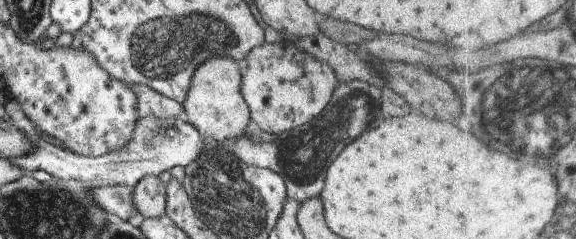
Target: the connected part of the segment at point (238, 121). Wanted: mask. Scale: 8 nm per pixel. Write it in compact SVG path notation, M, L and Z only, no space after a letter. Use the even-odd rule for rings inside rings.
M214 56L194 68L186 97L182 103L183 120L199 133L200 140L216 144L242 136L251 123L249 109L240 93L241 75L238 63L228 56Z

